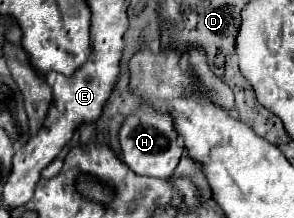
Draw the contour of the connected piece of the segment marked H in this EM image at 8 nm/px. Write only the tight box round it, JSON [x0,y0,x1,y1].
[119,107,183,179]

